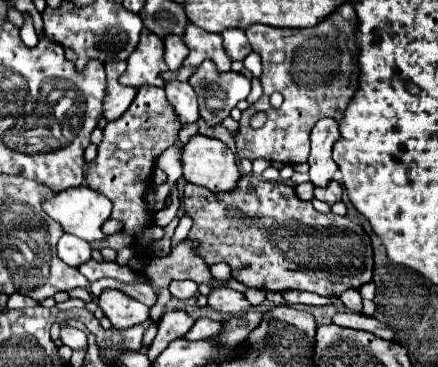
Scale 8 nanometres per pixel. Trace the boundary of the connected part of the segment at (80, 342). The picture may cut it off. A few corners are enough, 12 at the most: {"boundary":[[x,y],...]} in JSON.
{"boundary":[[62,326],[62,344],[72,350],[86,350],[86,334],[72,326]]}

